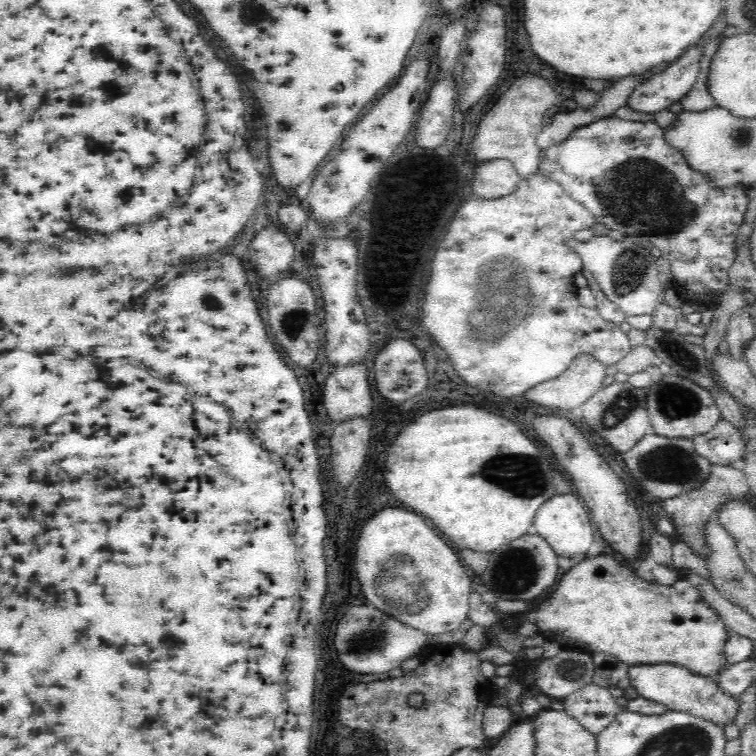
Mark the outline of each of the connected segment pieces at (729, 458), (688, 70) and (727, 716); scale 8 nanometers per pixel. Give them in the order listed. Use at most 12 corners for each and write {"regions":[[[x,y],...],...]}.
{"regions":[[[720,419],[691,438],[711,464],[743,458],[745,441],[733,422]],[[690,48],[628,97],[630,111],[656,114],[688,94],[701,52]],[[676,665],[629,668],[631,684],[670,710],[724,730],[740,700]]]}

